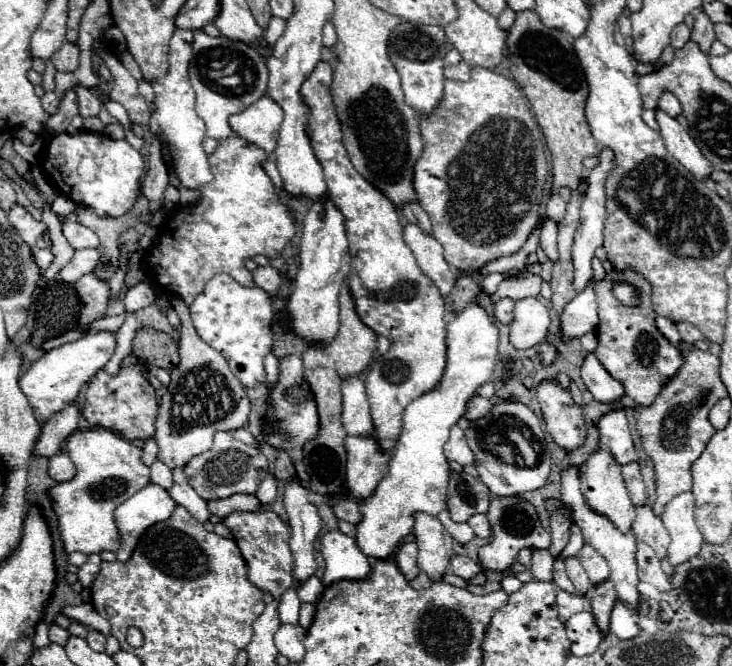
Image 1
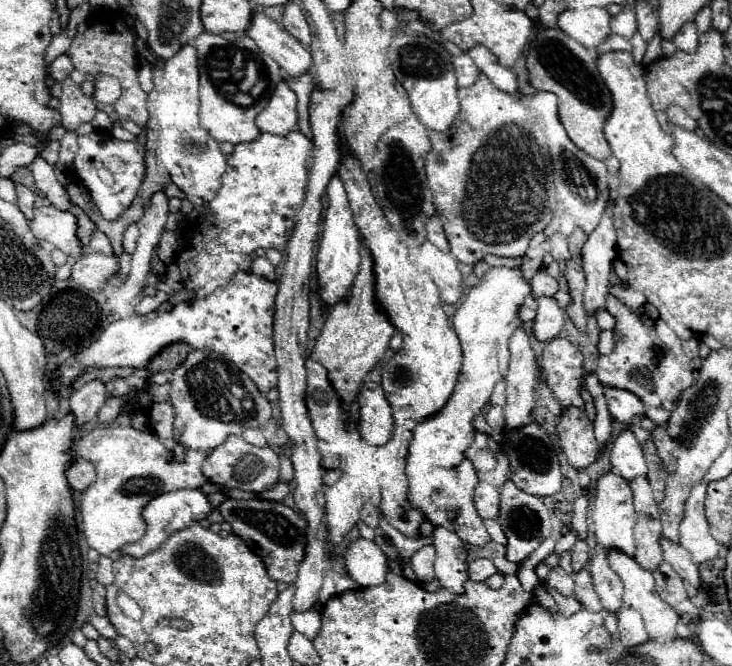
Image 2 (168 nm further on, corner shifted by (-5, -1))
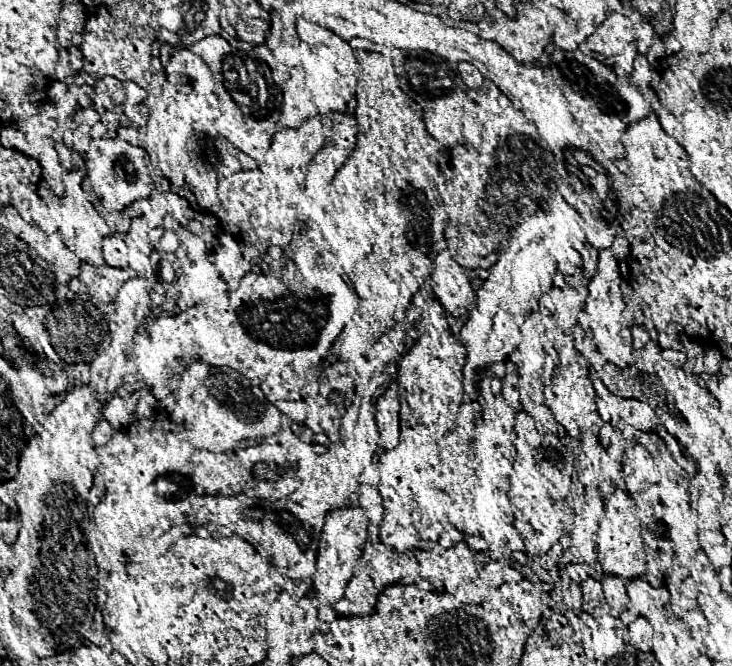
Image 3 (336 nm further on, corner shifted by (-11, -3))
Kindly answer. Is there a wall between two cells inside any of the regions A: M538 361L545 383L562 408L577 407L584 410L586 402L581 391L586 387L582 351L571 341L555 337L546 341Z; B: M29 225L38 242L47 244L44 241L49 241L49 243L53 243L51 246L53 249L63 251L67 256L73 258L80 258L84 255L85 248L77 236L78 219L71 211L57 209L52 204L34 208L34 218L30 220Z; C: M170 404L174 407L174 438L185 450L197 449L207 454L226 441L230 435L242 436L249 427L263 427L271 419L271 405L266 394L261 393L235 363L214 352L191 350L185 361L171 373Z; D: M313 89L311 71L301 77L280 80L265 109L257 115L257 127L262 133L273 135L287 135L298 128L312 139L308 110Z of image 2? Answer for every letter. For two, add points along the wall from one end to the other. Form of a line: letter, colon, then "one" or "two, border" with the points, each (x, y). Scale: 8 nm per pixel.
A: one
B: one
C: one
D: two, border (285, 78), (288, 86), (296, 95), (298, 127)

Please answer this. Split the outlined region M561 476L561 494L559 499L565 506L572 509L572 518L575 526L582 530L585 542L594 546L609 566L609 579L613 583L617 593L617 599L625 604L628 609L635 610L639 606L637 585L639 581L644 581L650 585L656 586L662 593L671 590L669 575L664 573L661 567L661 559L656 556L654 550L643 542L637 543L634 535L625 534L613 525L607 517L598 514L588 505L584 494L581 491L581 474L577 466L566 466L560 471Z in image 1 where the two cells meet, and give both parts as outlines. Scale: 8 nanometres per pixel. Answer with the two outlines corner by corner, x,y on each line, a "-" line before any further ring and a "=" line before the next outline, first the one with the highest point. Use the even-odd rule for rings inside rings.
566,466
564,470
560,471
561,476
561,494
559,499
565,506
572,509
572,518
575,526
582,530
585,542
594,546
609,566
609,579
613,583
614,589
617,593
617,599
625,604
628,609
635,610
639,606
637,585
639,577
637,573
637,563
635,559
635,552
637,549
637,541
631,533
625,534
613,525
607,517
598,514
588,505
584,494
581,491
581,474
577,466
=
643,542
637,543
635,559
639,581
656,586
662,593
671,590
669,575
662,570
661,559
650,546
644,545

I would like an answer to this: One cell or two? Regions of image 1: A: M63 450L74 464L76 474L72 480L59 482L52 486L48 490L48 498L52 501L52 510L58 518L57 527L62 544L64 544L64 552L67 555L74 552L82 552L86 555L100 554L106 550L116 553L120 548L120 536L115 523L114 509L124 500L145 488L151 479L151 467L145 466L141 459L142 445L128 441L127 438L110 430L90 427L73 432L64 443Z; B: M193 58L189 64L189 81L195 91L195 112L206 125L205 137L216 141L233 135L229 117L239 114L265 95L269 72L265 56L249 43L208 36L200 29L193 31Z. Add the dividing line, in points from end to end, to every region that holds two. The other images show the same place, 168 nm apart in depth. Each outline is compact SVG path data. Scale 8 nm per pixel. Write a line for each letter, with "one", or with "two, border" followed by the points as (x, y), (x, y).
A: one
B: one

